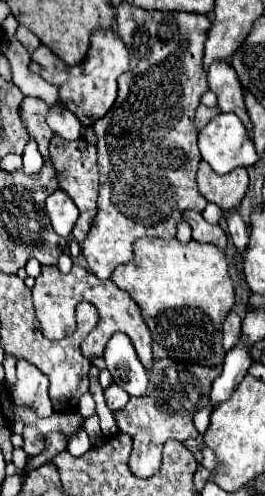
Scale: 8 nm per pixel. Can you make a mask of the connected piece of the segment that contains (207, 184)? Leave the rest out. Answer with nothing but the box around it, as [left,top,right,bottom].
[197,161,249,211]

